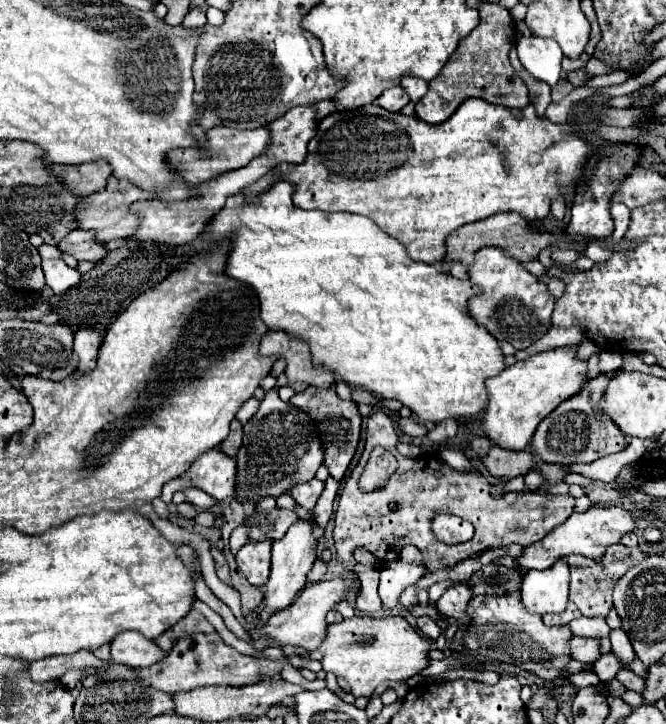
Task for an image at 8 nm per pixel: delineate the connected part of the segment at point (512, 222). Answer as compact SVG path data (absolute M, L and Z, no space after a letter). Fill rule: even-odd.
M495 214L483 222L475 222L475 224L465 224L461 226L457 232L449 234L447 236L447 256L443 260L443 272L449 274L451 270L451 264L453 262L461 262L463 266L471 266L473 264L473 256L477 250L485 248L485 246L497 246L501 250L505 250L509 256L515 256L519 258L521 262L531 262L531 260L537 260L539 254L555 244L559 240L557 234L551 234L551 232L539 232L539 230L533 230L523 216L519 214Z

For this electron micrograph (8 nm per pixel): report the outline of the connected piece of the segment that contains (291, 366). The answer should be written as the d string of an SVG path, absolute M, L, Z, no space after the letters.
M283 330L269 332L265 340L261 340L261 354L263 356L277 354L279 358L285 358L287 360L285 374L289 380L303 380L317 388L329 388L337 382L337 376L331 370L321 370L313 366L309 344L289 336Z

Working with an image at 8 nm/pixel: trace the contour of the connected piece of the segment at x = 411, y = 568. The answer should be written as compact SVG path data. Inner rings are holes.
M393 562L381 570L379 580L379 598L383 602L383 610L395 610L399 604L399 596L407 586L413 586L425 574L423 564L407 564L407 562Z

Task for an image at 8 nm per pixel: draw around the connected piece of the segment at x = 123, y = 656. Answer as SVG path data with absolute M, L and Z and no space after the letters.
M121 632L111 642L111 658L117 664L147 668L165 658L165 652L157 644L139 632Z

